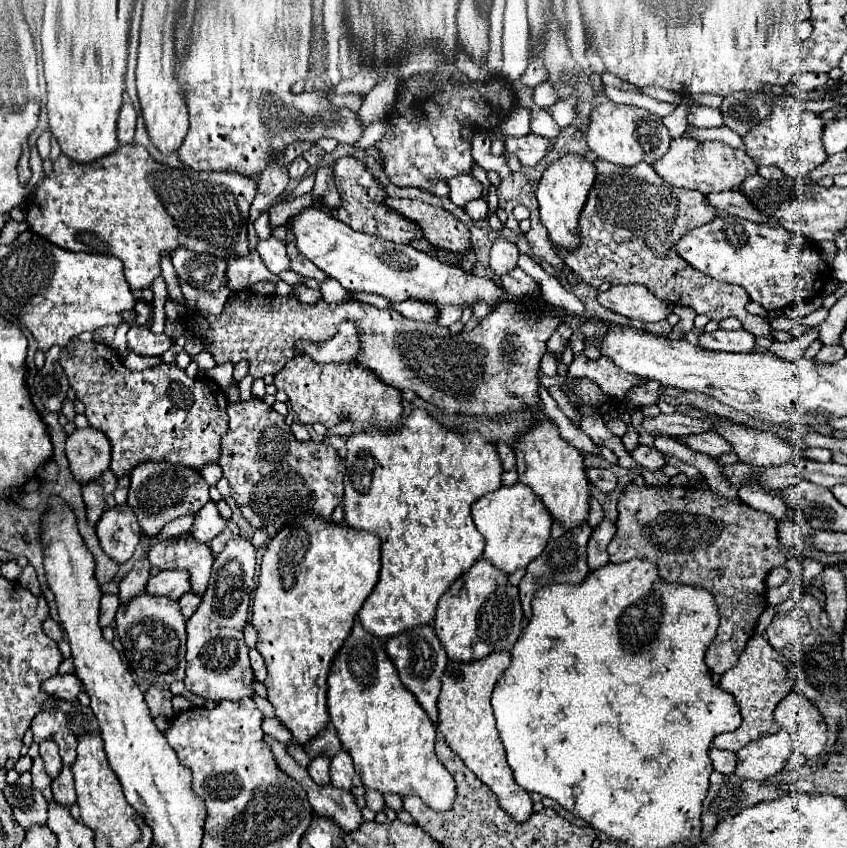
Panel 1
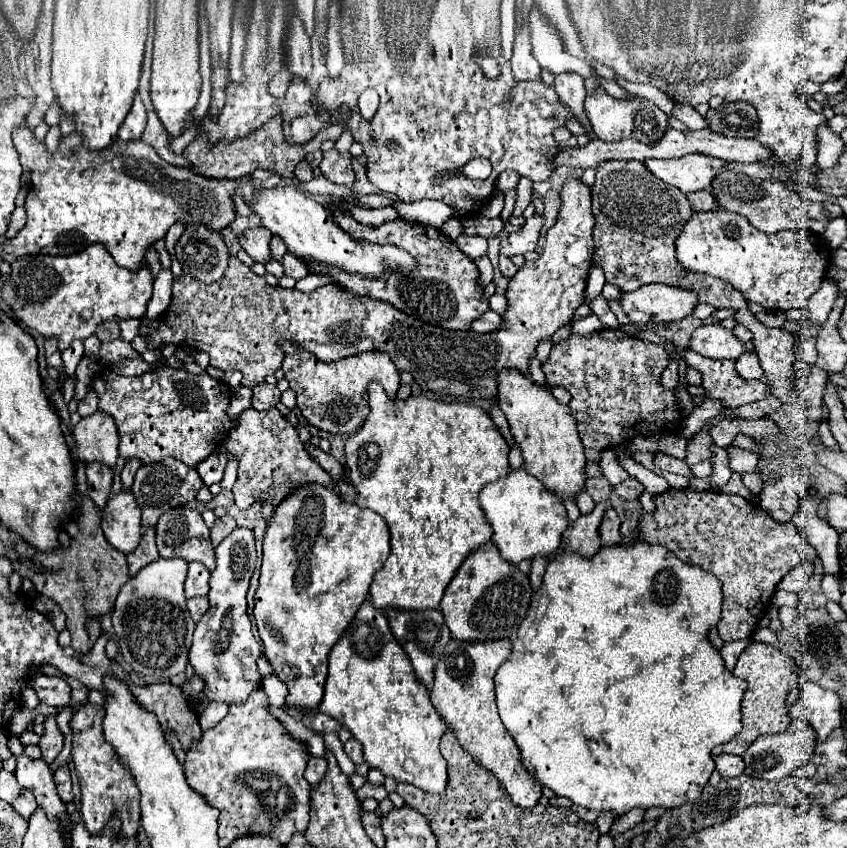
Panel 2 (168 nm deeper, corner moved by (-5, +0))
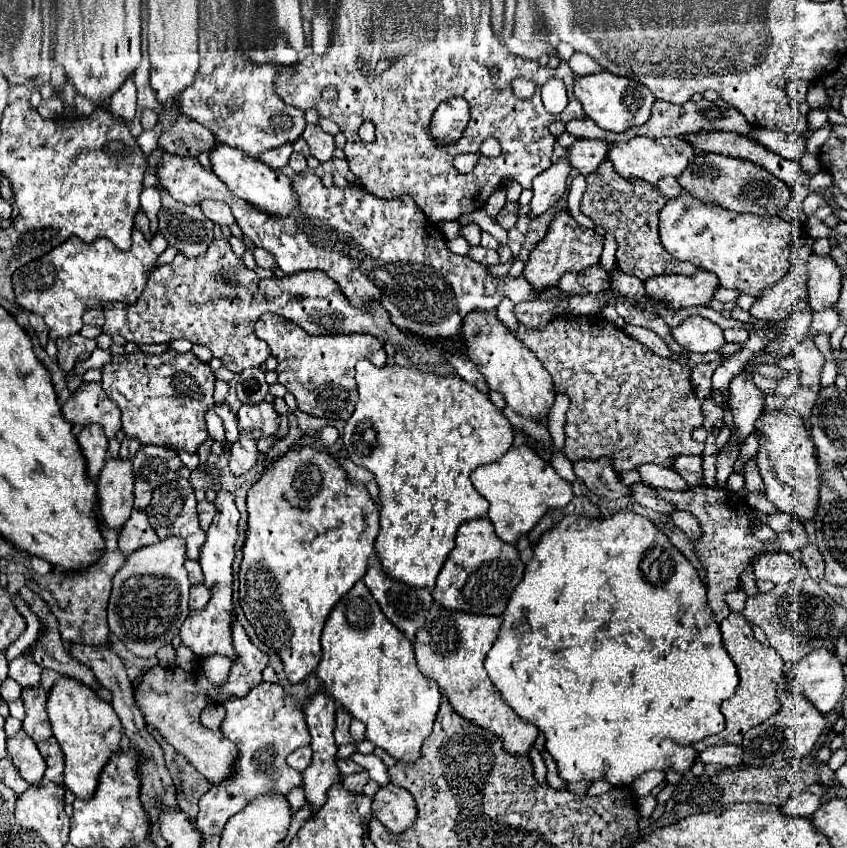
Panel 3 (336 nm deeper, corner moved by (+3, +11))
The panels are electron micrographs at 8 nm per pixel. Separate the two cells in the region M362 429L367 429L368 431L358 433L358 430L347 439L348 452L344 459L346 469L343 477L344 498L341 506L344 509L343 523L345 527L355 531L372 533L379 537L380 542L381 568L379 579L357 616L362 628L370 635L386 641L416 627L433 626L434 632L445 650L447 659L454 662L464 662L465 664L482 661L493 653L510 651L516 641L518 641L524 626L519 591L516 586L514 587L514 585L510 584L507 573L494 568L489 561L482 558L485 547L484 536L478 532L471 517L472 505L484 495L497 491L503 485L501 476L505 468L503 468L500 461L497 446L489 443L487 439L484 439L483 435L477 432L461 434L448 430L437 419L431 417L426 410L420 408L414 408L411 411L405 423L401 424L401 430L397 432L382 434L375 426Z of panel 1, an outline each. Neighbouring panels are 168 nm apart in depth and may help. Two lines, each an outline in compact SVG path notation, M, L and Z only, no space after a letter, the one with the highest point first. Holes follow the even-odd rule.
M414 408L407 416L405 423L401 424L401 430L391 432L391 434L382 434L375 426L362 429L367 429L368 431L358 433L358 430L347 439L348 452L344 459L346 469L343 477L344 498L341 507L344 509L343 523L345 527L355 531L369 532L379 537L381 562L379 579L376 582L376 586L374 586L374 590L370 593L368 599L366 599L364 606L360 609L357 618L367 633L386 641L394 636L403 634L404 631L411 631L416 627L433 626L437 603L442 594L446 593L450 589L450 586L456 582L456 579L464 575L478 559L482 558L485 547L484 536L478 532L476 525L474 525L471 517L471 508L478 499L502 487L501 476L505 468L503 468L500 461L497 446L489 443L487 439L484 439L483 435L477 432L461 434L448 430L446 426L440 424L437 419L431 417L424 409Z
M480 558L442 594L437 603L433 628L448 660L475 663L490 654L510 651L514 647L524 620L519 591L510 584L508 576Z

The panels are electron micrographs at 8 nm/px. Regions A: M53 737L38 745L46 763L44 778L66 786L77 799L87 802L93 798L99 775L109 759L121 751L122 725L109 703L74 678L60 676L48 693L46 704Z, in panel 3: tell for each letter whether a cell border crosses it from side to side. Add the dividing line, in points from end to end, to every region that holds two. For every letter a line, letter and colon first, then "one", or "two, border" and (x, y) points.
A: two, border (54, 736), (63, 755), (64, 784)

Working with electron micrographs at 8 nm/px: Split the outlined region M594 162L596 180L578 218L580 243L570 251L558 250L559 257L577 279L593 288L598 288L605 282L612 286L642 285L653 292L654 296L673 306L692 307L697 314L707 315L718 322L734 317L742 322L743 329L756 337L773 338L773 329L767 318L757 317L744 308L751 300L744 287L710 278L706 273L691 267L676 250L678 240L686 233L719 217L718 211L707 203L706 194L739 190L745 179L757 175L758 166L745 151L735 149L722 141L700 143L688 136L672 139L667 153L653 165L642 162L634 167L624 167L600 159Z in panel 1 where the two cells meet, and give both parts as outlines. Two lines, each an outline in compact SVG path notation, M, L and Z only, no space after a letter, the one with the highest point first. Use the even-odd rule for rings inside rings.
M691 137L675 138L662 159L653 163L653 169L667 183L709 194L739 190L744 180L757 175L758 166L742 149L735 149L722 141L697 141Z
M600 159L594 162L597 171L596 180L578 218L580 243L570 251L558 250L559 257L577 279L593 288L598 288L605 282L612 286L642 285L653 292L654 296L666 300L673 306L692 307L697 314L707 315L711 320L718 322L727 317L734 317L742 322L743 329L756 337L773 338L773 329L767 318L757 317L744 308L751 300L744 287L710 278L706 273L691 267L677 254L676 246L681 237L719 217L718 211L707 203L706 194L667 183L656 173L653 165L646 162L638 163L634 167L614 165Z

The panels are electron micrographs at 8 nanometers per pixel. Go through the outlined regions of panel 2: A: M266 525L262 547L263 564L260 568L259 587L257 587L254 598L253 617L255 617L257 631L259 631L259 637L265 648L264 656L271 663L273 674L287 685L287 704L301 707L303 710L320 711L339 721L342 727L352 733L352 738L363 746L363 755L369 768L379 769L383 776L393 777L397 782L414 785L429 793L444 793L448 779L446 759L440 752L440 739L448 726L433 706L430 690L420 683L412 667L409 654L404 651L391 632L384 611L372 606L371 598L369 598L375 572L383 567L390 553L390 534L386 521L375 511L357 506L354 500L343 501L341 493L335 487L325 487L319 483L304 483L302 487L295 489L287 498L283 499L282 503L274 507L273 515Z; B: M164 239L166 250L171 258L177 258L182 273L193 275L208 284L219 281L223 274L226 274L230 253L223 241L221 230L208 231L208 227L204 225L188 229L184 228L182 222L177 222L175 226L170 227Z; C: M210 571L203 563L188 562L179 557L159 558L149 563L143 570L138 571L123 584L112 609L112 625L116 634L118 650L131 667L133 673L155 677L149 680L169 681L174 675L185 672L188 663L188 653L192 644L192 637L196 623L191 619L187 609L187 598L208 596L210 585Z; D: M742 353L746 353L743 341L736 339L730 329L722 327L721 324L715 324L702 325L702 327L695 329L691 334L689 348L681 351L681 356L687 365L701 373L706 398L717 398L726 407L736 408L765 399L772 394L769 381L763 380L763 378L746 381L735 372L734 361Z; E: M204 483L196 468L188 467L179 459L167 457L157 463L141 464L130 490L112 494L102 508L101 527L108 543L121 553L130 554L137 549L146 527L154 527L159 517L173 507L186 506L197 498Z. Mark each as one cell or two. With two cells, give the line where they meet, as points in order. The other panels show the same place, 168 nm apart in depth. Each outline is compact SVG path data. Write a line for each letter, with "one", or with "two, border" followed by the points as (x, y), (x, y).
A: two, border (368, 596), (358, 607), (354, 616), (328, 653), (323, 694), (316, 706), (316, 710)
B: two, border (184, 228), (174, 244), (174, 254), (176, 257)
C: two, border (188, 562), (187, 576), (183, 584), (186, 598)
D: two, border (687, 348), (691, 348), (709, 358), (733, 361)
E: two, border (130, 489), (140, 509), (140, 522), (143, 528)

